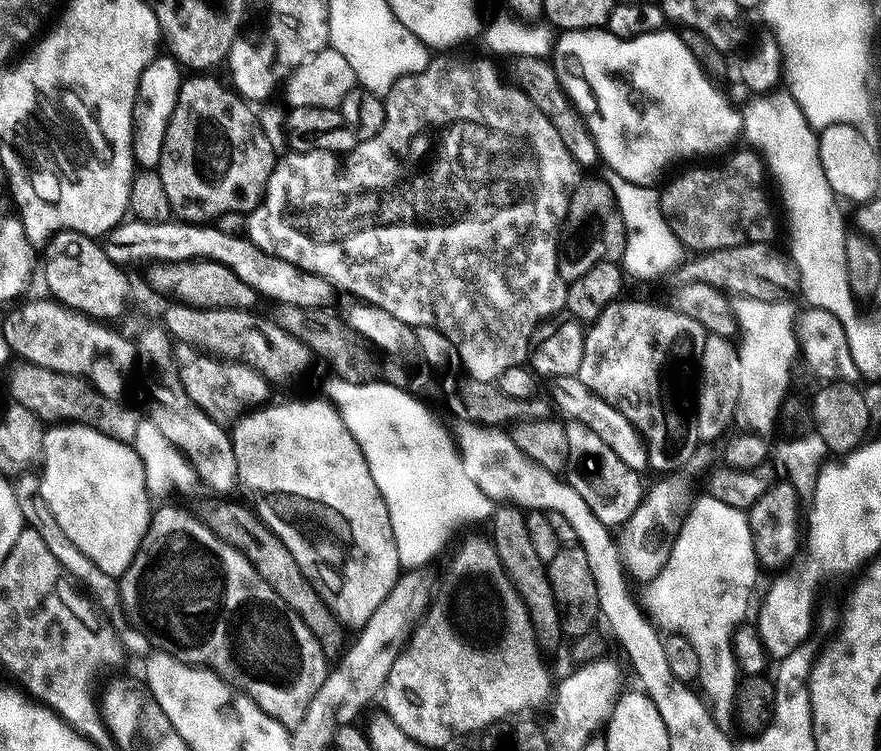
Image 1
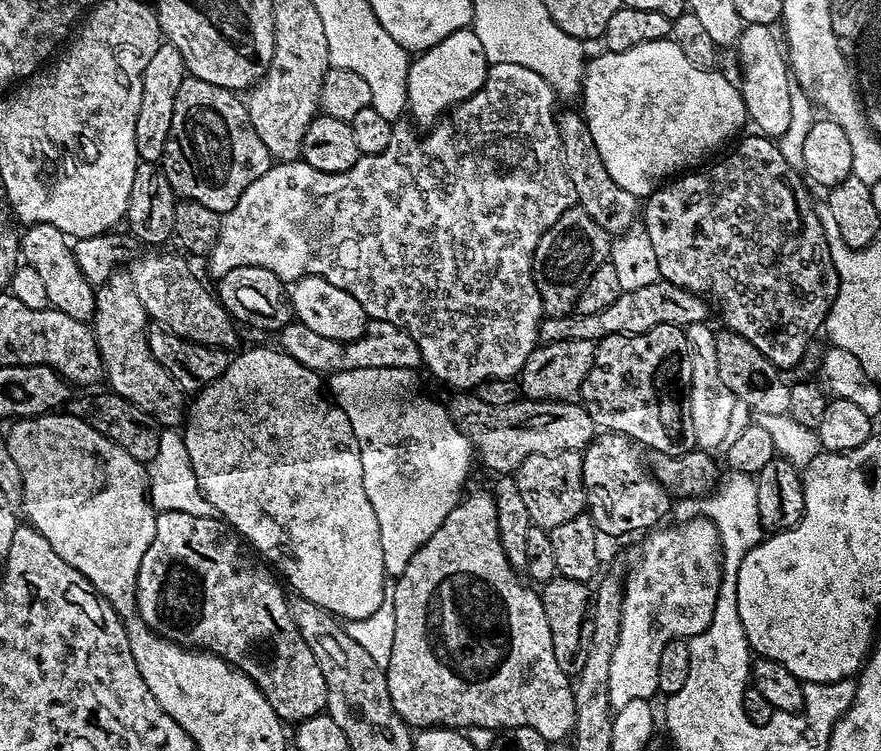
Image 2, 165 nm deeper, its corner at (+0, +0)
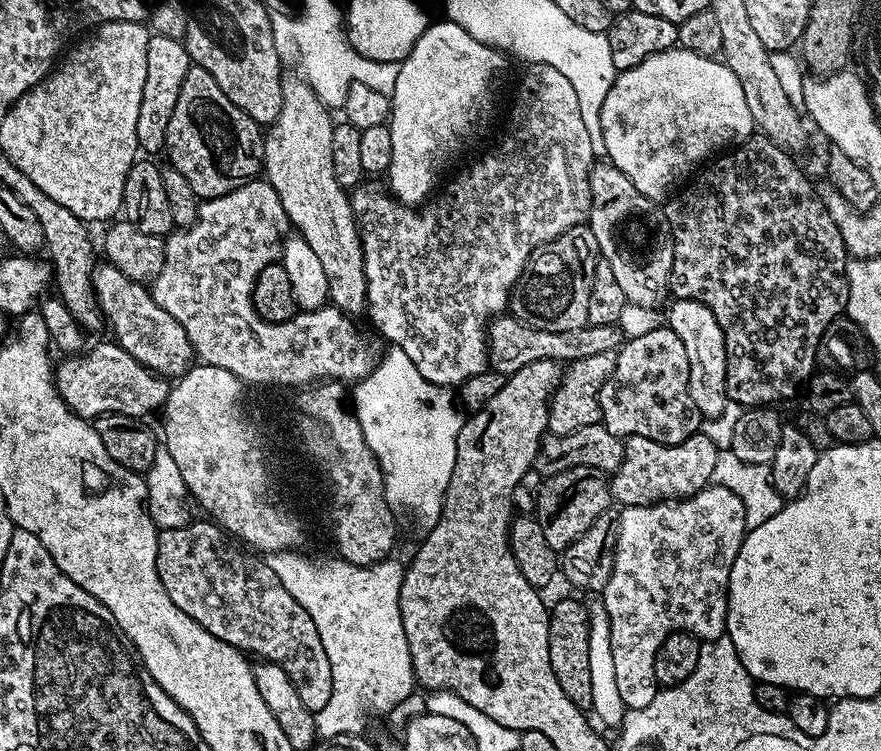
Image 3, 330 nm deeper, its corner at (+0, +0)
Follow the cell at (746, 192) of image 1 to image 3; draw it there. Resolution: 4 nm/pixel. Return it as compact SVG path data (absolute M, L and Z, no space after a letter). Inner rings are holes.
M753 134L748 139L743 142L737 143L735 147L731 150L725 151L724 157L721 160L719 158L713 159L708 169L693 182L689 188L684 188L672 201L667 205L663 205L662 211L664 214L665 220L668 221L670 230L672 231L672 245L674 246L674 258L672 259L672 283L670 285L670 292L673 297L677 300L697 300L702 302L709 310L714 314L714 318L718 318L718 326L722 326L722 334L724 335L724 341L726 342L726 390L728 391L729 401L733 405L740 404L741 409L746 408L762 408L765 406L776 406L779 405L779 400L788 400L792 395L799 393L803 389L807 379L812 375L813 372L817 371L818 365L816 363L816 351L820 345L820 339L824 336L824 331L828 325L828 320L826 317L829 313L833 312L836 314L843 313L848 306L848 261L850 259L848 251L844 248L844 243L842 242L842 234L838 230L838 226L834 226L834 218L830 218L830 214L824 209L824 203L820 201L820 194L817 188L817 185L812 185L808 181L808 176L795 164L793 153L785 152L784 149L780 148L774 142L770 142L770 138L761 136L759 134Z

